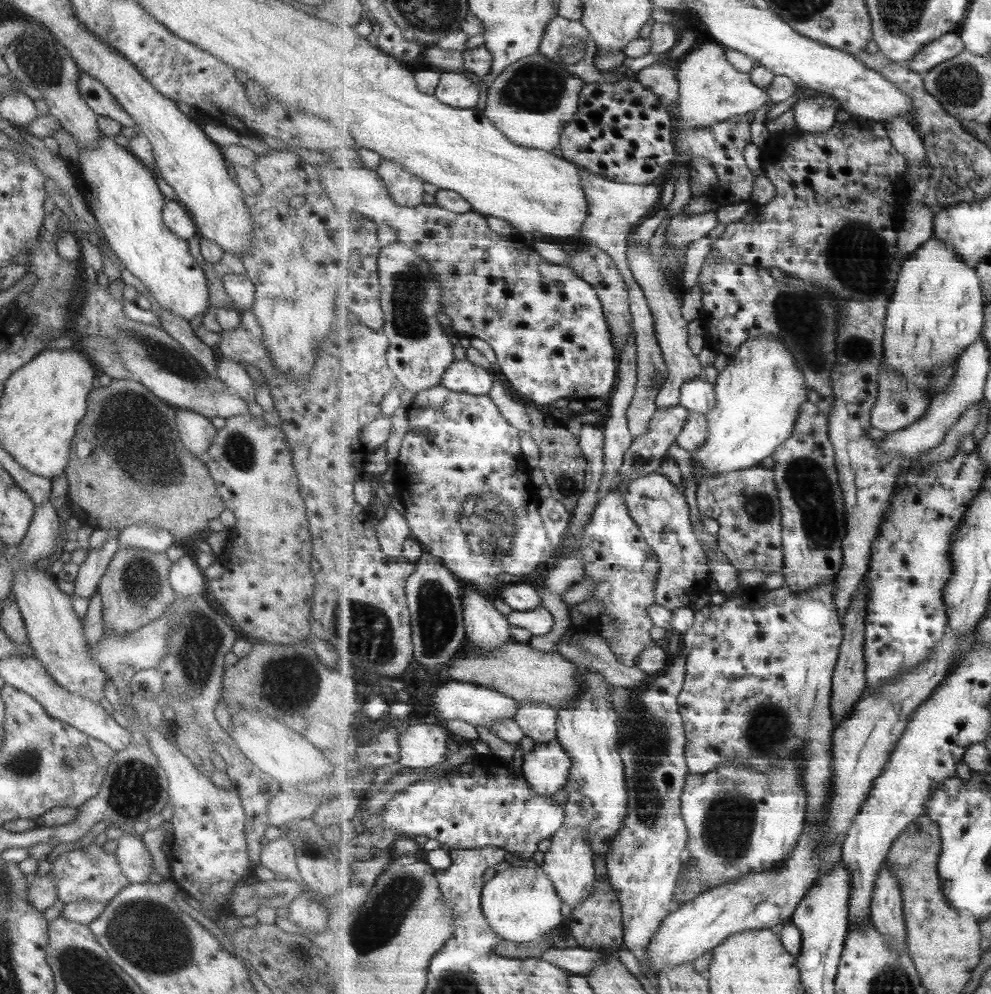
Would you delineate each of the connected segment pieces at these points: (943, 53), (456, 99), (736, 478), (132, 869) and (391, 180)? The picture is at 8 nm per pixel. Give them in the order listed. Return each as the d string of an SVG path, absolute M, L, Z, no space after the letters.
M959 31L945 34L939 41L931 42L931 45L923 46L921 53L908 62L907 67L915 72L928 72L944 62L959 57L966 50Z
M445 70L436 88L439 101L458 109L475 109L479 100L479 87L467 72Z
M759 465L751 469L721 472L721 474L703 472L703 474L699 474L699 488L697 490L700 514L718 522L720 526L717 537L718 543L739 571L762 570L763 572L779 572L784 570L785 559L782 532L784 514L773 469L767 470L767 468Z
M126 830L126 833L117 837L115 841L117 848L113 853L127 880L130 883L148 882L147 876L151 872L152 860L140 837Z
M377 159L372 164L396 203L409 207L422 204L425 189L419 176L407 172L393 160Z

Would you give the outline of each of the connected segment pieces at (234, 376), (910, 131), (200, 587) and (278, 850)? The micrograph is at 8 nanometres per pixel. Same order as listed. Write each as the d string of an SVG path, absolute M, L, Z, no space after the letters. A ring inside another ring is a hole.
M217 357L216 376L229 389L232 390L242 401L252 402L255 398L253 384L244 366L238 362Z
M893 117L884 125L890 130L893 146L903 154L909 166L922 166L928 162L924 140L912 122Z
M187 554L170 564L168 581L175 594L183 597L205 595L207 578L195 560Z
M279 836L263 846L259 855L259 865L268 868L272 873L279 872L289 880L302 882L296 867L295 851L287 837Z

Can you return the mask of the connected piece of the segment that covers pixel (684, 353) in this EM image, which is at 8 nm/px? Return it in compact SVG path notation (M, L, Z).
M637 227L627 238L629 269L632 270L635 280L644 288L645 296L655 317L658 341L663 349L669 369L667 384L662 386L661 392L657 395L656 403L658 408L671 408L680 404L682 386L685 383L695 378L704 378L701 355L693 354L689 344L687 344L689 342L689 330L686 329L688 322L682 313L682 293L670 283L668 276L659 268L659 264L655 262L655 256L652 256L649 250L643 247L632 247L632 244L634 244L633 234L636 234L635 229Z

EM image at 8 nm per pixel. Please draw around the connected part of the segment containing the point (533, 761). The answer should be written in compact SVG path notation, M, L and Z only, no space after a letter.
M555 739L549 743L539 743L538 747L523 756L523 765L521 766L527 782L531 785L531 788L541 795L557 794L561 788L568 783L568 776L572 760L563 749L558 739Z

